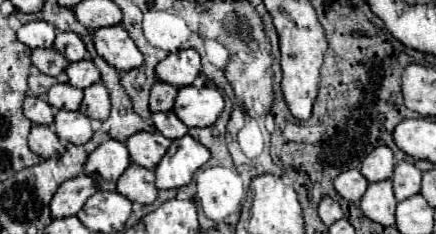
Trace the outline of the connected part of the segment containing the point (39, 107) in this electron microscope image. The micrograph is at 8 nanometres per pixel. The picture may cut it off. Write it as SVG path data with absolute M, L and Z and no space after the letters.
M28 95L24 99L24 115L36 123L36 125L52 125L54 123L54 109L48 105L48 101Z

